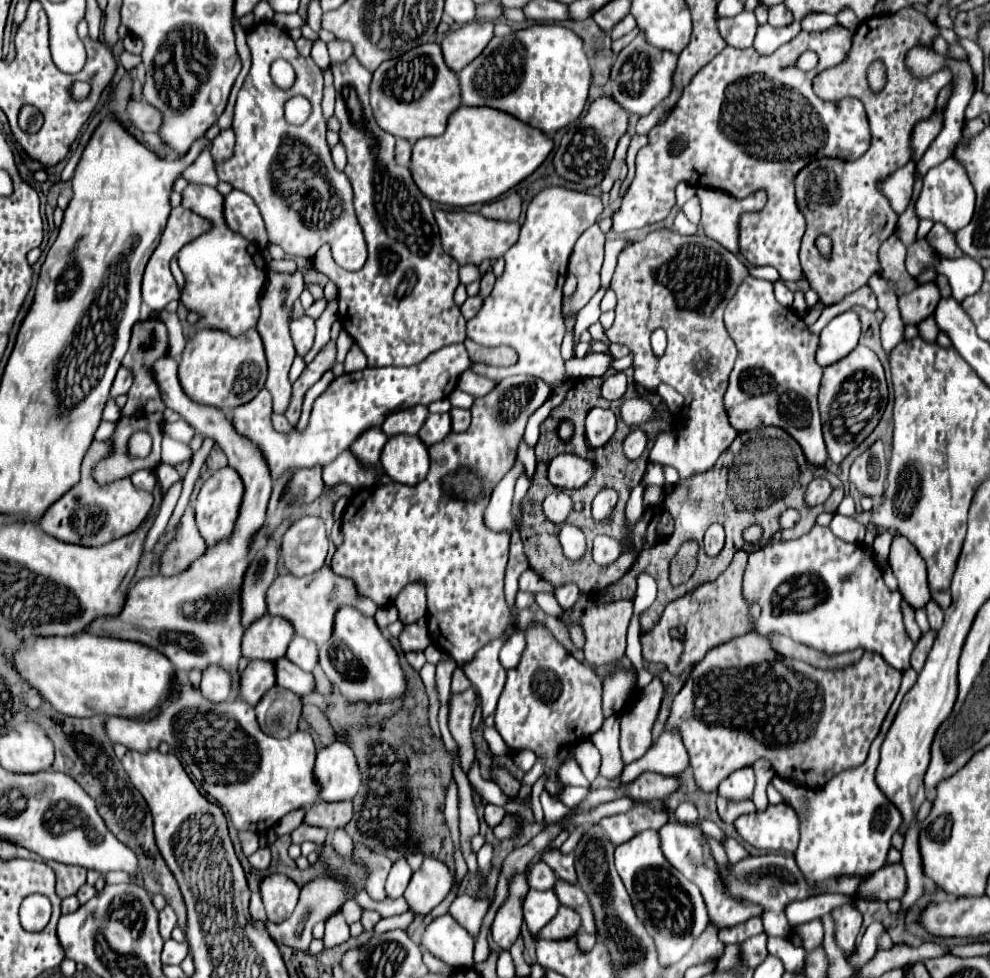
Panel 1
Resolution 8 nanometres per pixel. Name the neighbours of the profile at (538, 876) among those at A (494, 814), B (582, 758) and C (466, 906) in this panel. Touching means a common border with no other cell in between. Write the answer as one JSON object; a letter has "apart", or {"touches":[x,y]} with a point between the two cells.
{"A":"apart","B":"apart","C":"apart"}

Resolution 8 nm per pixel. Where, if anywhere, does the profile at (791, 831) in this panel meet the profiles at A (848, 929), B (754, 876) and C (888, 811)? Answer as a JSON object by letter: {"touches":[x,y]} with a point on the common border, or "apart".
{"A":"apart","B":{"touches":[777,851]},"C":{"touches":[798,823]}}

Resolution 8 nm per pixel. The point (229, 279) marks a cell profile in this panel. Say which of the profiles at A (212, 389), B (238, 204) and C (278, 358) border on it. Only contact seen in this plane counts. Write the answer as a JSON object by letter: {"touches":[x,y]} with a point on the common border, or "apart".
{"A":{"touches":[226,331]},"B":{"touches":[237,232]},"C":{"touches":[260,297]}}

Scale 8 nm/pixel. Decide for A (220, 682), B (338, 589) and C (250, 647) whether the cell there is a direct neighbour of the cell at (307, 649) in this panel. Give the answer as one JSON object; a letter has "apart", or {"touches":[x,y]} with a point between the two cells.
{"A":"apart","B":{"touches":[308,639]},"C":{"touches":[288,644]}}

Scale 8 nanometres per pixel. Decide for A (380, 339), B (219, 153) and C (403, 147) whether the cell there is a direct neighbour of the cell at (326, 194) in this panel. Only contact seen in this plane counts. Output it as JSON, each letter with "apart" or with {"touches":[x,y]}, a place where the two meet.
{"A":{"touches":[359,226]},"B":{"touches":[233,147]},"C":"apart"}

